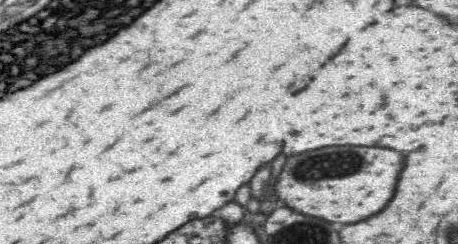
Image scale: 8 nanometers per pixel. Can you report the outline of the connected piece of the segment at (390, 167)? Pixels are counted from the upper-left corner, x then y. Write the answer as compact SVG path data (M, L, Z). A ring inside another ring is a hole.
M324 147L292 155L286 159L282 173L276 179L276 195L284 205L296 213L318 217L330 223L358 223L386 207L390 195L394 195L394 183L398 181L398 171L402 169L402 155L398 151L382 147Z

